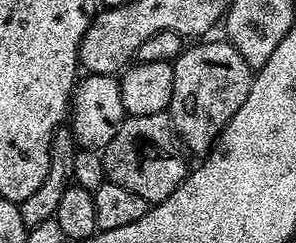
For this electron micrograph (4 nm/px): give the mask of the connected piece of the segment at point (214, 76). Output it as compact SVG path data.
M221 39L188 46L173 61L173 97L168 114L179 135L180 143L192 155L206 156L214 147L220 132L234 113L245 103L251 91L253 71L231 42Z

